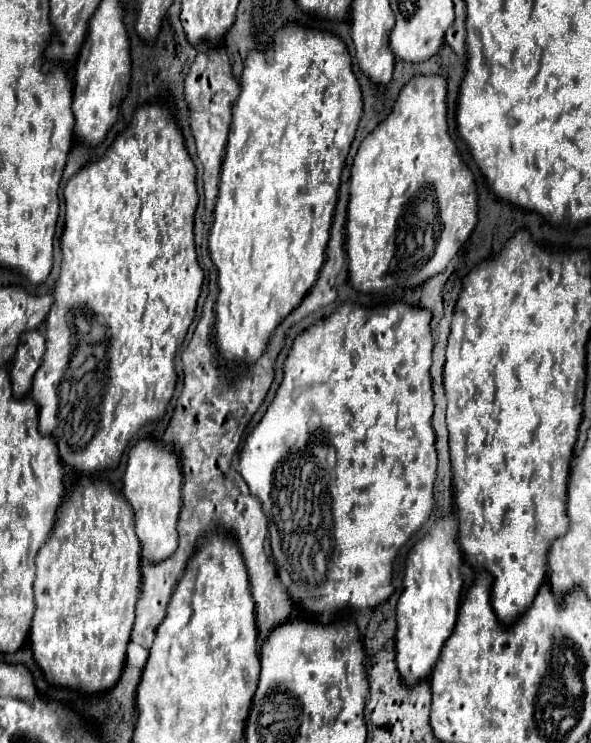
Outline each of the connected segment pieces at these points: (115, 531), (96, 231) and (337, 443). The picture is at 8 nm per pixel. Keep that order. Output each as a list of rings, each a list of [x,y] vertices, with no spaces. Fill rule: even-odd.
[[[82,477],[56,511],[56,523],[36,557],[36,611],[30,629],[34,659],[46,679],[84,693],[110,689],[124,667],[126,647],[134,625],[134,607],[140,593],[140,541],[134,531],[134,513],[128,501],[106,481]]]
[[[162,103],[158,107],[140,107],[134,113],[130,125],[124,129],[122,135],[114,139],[108,151],[100,159],[84,165],[66,183],[64,203],[66,203],[66,227],[62,235],[62,271],[56,283],[56,293],[54,293],[56,301],[46,319],[46,353],[44,353],[44,363],[38,367],[34,375],[32,399],[36,399],[40,407],[40,433],[52,435],[56,439],[62,461],[74,467],[76,471],[92,473],[92,471],[116,467],[132,435],[136,435],[138,429],[144,427],[148,421],[156,421],[164,415],[176,385],[174,359],[184,343],[188,327],[194,321],[196,301],[202,291],[204,275],[196,261],[196,249],[194,249],[194,215],[198,207],[196,167],[184,147],[184,137],[178,119],[174,115],[174,109],[168,103]]]
[[[396,301],[390,305],[378,305],[378,307],[366,307],[354,303],[343,303],[320,323],[310,325],[306,331],[302,331],[294,343],[292,349],[284,361],[284,379],[276,391],[276,397],[268,411],[264,413],[262,421],[256,425],[256,429],[246,439],[238,461],[234,463],[234,471],[248,483],[252,495],[256,495],[262,501],[264,513],[268,517],[268,533],[270,533],[270,545],[272,555],[276,561],[278,575],[288,589],[290,597],[304,607],[304,611],[316,615],[324,623],[332,619],[340,607],[354,607],[354,609],[372,609],[384,599],[392,595],[392,561],[398,553],[398,549],[422,529],[422,525],[428,521],[432,513],[432,487],[436,477],[436,449],[434,449],[434,429],[432,429],[432,413],[434,413],[434,401],[432,401],[432,385],[430,385],[430,365],[432,365],[432,331],[430,331],[432,315],[424,311],[422,307],[412,307],[404,301]],[[328,445],[336,451],[336,465],[328,467],[326,455]]]

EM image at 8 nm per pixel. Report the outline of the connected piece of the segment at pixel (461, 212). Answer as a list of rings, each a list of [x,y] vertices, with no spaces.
[[[416,75],[412,77],[400,91],[398,99],[392,105],[390,115],[386,121],[382,121],[360,145],[352,171],[350,171],[350,203],[348,203],[348,221],[346,221],[346,253],[348,253],[348,269],[350,269],[350,283],[356,291],[364,293],[376,293],[376,291],[394,291],[396,287],[416,287],[430,279],[432,275],[438,275],[444,271],[444,267],[450,263],[450,259],[458,253],[458,249],[466,243],[472,229],[476,227],[476,215],[478,215],[478,195],[472,171],[464,165],[462,157],[454,145],[454,141],[448,135],[448,123],[446,123],[446,97],[448,97],[448,81],[442,75]]]

